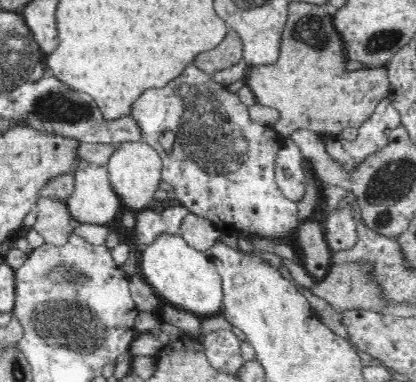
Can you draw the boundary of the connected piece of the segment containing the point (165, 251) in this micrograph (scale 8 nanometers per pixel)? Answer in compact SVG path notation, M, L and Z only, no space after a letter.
M160 234L141 252L138 264L140 275L155 294L171 305L188 311L197 317L217 315L223 312L223 289L219 273L207 253L189 246L181 234Z

